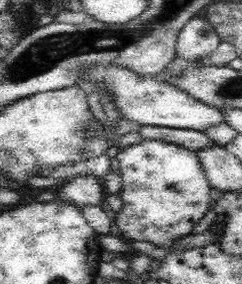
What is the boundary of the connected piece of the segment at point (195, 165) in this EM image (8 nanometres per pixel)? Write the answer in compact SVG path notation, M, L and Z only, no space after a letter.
M146 140L121 149L115 160L115 169L122 178L119 197L122 209L116 213L114 222L122 238L128 242L152 242L155 246L170 248L181 238L191 234L200 219L211 209L214 197L196 153L168 141Z

